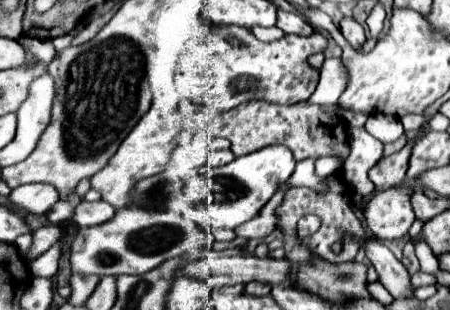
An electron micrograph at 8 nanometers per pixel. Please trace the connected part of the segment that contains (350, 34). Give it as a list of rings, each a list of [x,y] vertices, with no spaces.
[[[344,16],[338,26],[340,26],[340,32],[344,34],[344,38],[346,38],[356,50],[364,44],[364,40],[366,40],[366,36],[364,36],[364,26],[362,26],[354,16]]]

